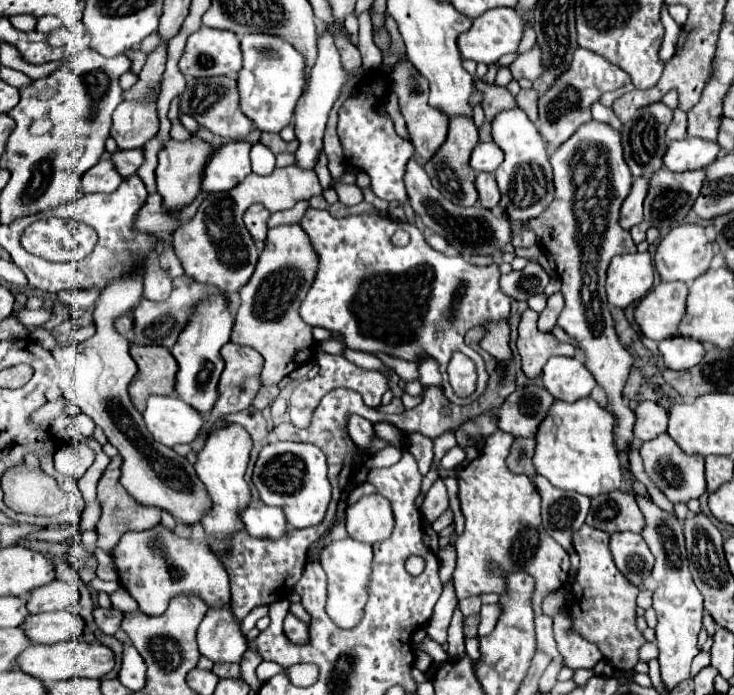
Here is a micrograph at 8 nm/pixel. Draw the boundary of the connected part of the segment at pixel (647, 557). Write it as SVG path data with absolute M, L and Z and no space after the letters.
M612 533L610 537L610 553L618 571L628 577L632 585L642 585L644 577L652 573L654 555L644 543L642 535L636 533Z

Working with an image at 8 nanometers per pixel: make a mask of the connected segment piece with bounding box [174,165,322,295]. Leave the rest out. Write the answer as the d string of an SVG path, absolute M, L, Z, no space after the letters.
M290 165L290 167L284 167L284 169L276 169L272 175L256 175L256 173L250 173L240 185L236 185L234 189L226 191L226 193L212 193L210 197L206 197L202 201L202 205L198 207L196 215L180 225L174 233L174 247L176 247L176 253L182 261L182 267L184 267L184 273L200 283L208 283L208 285L214 285L226 293L238 293L240 287L244 287L256 267L256 261L258 261L258 249L256 245L252 243L252 237L250 233L246 231L244 227L244 221L242 221L242 215L244 211L252 205L252 203L262 203L268 211L284 211L284 209L290 209L294 207L298 201L308 201L310 197L314 195L322 195L322 187L318 183L318 177L314 171L308 171L308 169L298 169L296 165Z

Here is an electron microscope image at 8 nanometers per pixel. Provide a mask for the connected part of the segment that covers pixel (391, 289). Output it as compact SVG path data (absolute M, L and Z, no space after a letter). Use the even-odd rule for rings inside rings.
M310 207L300 221L300 227L318 253L316 279L300 305L300 317L308 325L338 333L346 347L356 351L382 351L412 363L418 363L424 357L436 359L444 379L444 395L456 405L468 405L484 393L488 385L484 359L464 345L464 335L472 327L502 321L510 315L510 297L502 293L498 285L500 271L496 263L474 267L464 261L462 255L448 257L438 253L424 241L424 235L416 225L392 221L380 213L336 219L328 211ZM398 229L408 231L412 243L394 247L390 237ZM460 289L462 293L458 293ZM454 351L468 355L478 369L478 389L468 399L456 397L448 383L446 367Z

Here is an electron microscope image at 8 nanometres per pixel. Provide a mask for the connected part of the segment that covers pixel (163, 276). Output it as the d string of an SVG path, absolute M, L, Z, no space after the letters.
M152 269L144 277L144 297L150 301L166 301L170 297L172 279L168 279L168 273L162 269Z

